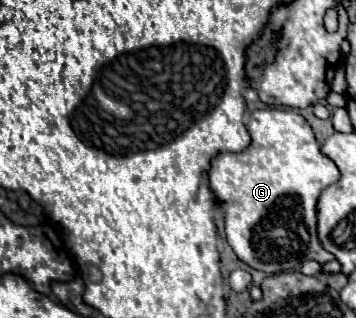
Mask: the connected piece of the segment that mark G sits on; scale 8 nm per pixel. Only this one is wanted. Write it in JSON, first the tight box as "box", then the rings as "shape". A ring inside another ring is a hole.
{"box":[209,109,339,275],"shape":[[[261,109],[251,113],[249,133],[253,141],[243,153],[217,155],[209,171],[211,189],[223,205],[227,241],[239,261],[251,269],[263,271],[265,275],[275,275],[299,271],[301,263],[307,259],[313,259],[321,265],[335,259],[321,247],[317,239],[317,199],[325,187],[339,179],[339,169],[327,155],[321,153],[311,125],[299,113],[289,113],[289,109]]]}

